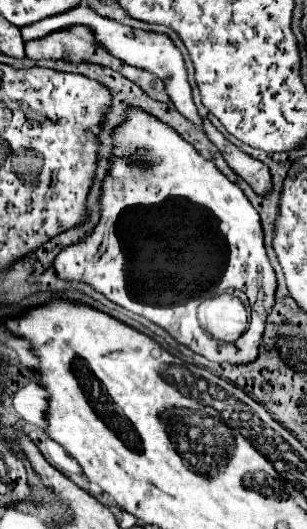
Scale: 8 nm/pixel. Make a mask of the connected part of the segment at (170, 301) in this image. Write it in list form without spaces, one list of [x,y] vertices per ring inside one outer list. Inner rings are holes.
[[[126,106],[124,122],[112,132],[110,170],[102,180],[98,204],[98,226],[94,226],[88,238],[66,246],[56,256],[54,268],[60,278],[92,284],[108,300],[162,326],[180,344],[186,344],[190,350],[212,362],[244,364],[256,360],[264,320],[274,304],[276,278],[264,250],[258,212],[248,202],[246,194],[232,184],[214,162],[208,162],[208,158],[204,160],[204,156],[166,122],[138,106]],[[228,288],[242,290],[248,296],[254,312],[254,336],[240,336],[236,342],[220,342],[200,328],[196,318],[200,302]]]

